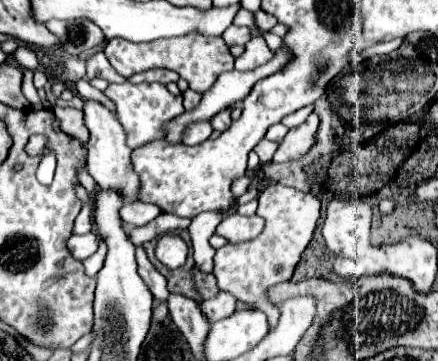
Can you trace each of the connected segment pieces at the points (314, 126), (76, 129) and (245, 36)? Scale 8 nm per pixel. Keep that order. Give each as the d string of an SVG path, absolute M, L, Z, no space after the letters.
M310 114L304 124L292 128L286 134L286 138L280 142L280 148L274 154L274 162L288 162L288 160L302 158L314 144L316 130L318 130L318 116Z
M54 108L56 118L60 120L60 128L62 132L82 140L86 144L89 140L90 134L84 124L83 112L76 108Z
M230 26L230 28L226 28L222 38L228 46L234 46L234 44L244 46L252 38L252 30L248 26Z

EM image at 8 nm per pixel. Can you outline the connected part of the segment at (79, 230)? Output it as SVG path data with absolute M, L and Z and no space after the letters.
M81 184L76 186L76 195L83 202L83 207L78 214L78 218L76 218L74 234L87 234L92 232L92 228L94 228L93 202Z

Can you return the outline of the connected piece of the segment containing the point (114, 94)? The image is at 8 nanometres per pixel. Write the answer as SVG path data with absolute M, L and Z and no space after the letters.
M122 82L122 84L110 84L104 94L116 104L118 108L118 120L124 126L128 134L128 146L130 148L140 148L146 146L148 142L160 140L166 134L166 124L184 114L182 106L182 94L174 96L168 92L168 88L160 82L152 84L132 84L132 82Z

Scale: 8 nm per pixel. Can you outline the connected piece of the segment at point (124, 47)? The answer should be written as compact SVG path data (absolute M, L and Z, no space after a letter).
M186 34L184 38L160 38L156 42L142 42L142 44L134 44L124 38L112 38L104 54L124 78L130 78L132 74L150 68L168 68L178 72L178 76L184 78L196 92L210 90L216 82L216 36Z

